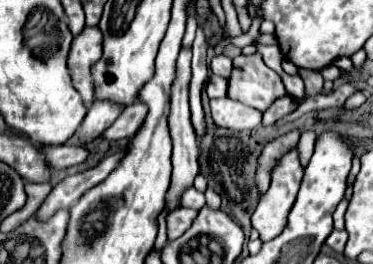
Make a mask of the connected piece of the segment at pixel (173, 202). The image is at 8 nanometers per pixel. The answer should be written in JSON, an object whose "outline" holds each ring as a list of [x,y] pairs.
{"outline":[[[181,47],[179,59],[177,59],[177,73],[175,73],[175,83],[171,85],[171,115],[169,115],[169,131],[171,131],[171,141],[173,141],[173,175],[171,175],[171,187],[167,191],[167,211],[173,211],[179,207],[179,197],[181,193],[193,185],[195,175],[199,173],[197,167],[197,145],[195,145],[195,131],[191,125],[191,115],[189,115],[189,81],[191,81],[191,49]]]}

